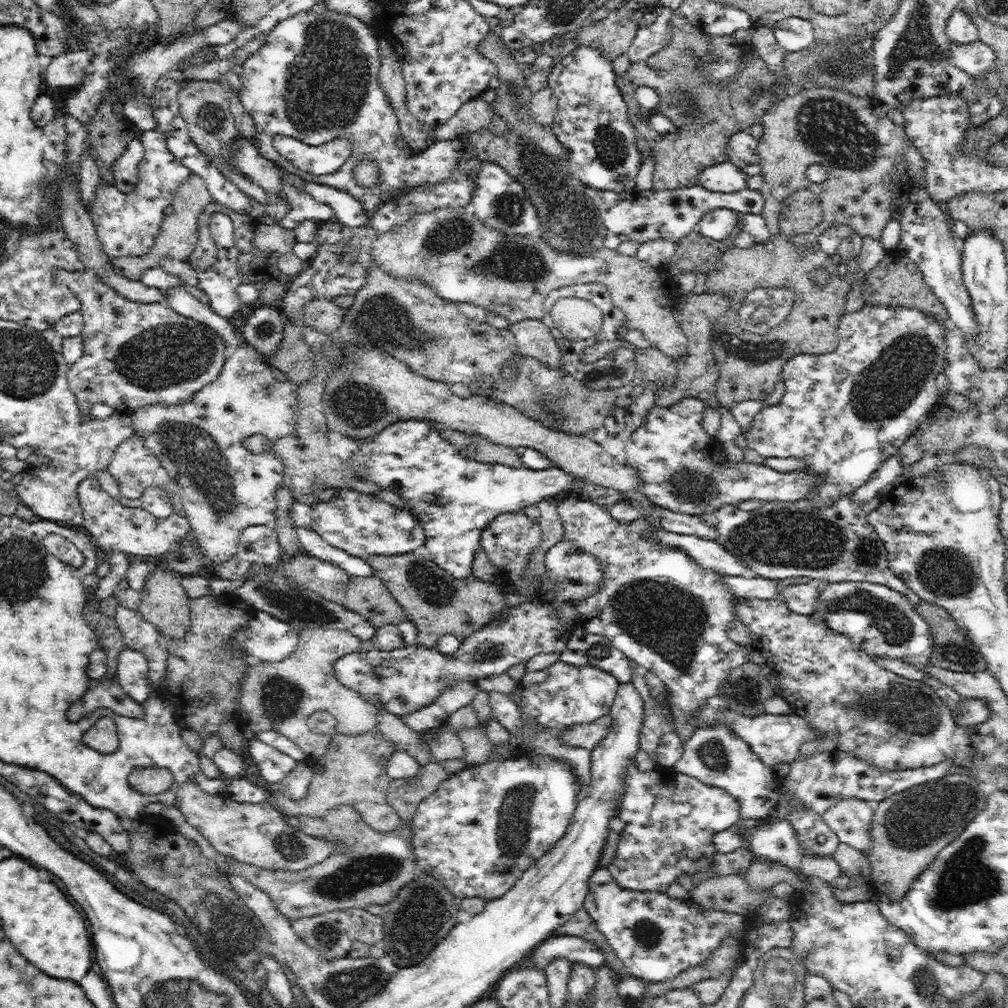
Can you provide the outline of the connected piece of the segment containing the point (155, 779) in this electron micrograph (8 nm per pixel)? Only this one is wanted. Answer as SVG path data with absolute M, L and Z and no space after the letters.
M136 767L128 776L130 785L145 795L157 795L170 788L173 782L172 771L166 767Z

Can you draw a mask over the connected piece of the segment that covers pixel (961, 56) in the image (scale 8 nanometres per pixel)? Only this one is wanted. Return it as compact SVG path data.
M980 39L963 45L951 41L949 49L951 63L972 77L988 71L997 72L995 52Z

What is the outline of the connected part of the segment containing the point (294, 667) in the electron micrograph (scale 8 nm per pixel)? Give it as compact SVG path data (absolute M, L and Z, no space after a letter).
M326 628L301 630L298 633L296 650L290 656L286 656L284 660L278 662L262 661L258 665L248 666L248 672L242 676L242 686L240 686L240 696L238 696L239 710L243 712L248 727L256 734L266 730L275 730L296 743L304 751L305 756L315 759L321 757L332 742L332 735L319 734L308 729L306 722L316 710L323 710L334 716L336 719L335 729L338 734L352 736L372 731L377 726L376 707L366 701L358 691L342 685L334 675L334 662L346 654L356 652L360 643L361 640L348 630Z

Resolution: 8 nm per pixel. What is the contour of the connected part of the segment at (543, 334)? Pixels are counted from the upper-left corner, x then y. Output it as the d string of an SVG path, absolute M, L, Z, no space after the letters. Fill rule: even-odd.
M528 319L514 324L510 322L507 329L516 337L517 353L533 357L551 369L564 369L562 352L551 330L542 320Z

